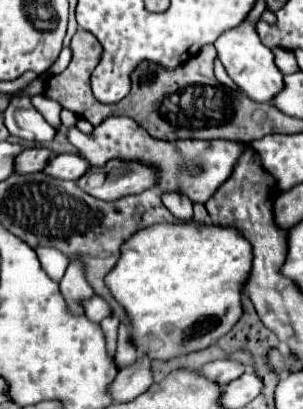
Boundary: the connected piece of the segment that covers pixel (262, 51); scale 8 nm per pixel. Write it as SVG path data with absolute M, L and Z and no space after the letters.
M244 21L238 27L228 29L226 33L222 33L222 37L218 37L218 41L216 41L216 51L218 51L218 57L220 57L226 73L230 75L230 79L250 99L262 101L262 103L270 103L282 91L282 87L284 87L284 75L276 67L272 49L268 49L266 45L262 45L262 41L258 39L258 33L256 33L254 25L250 25L250 23Z

